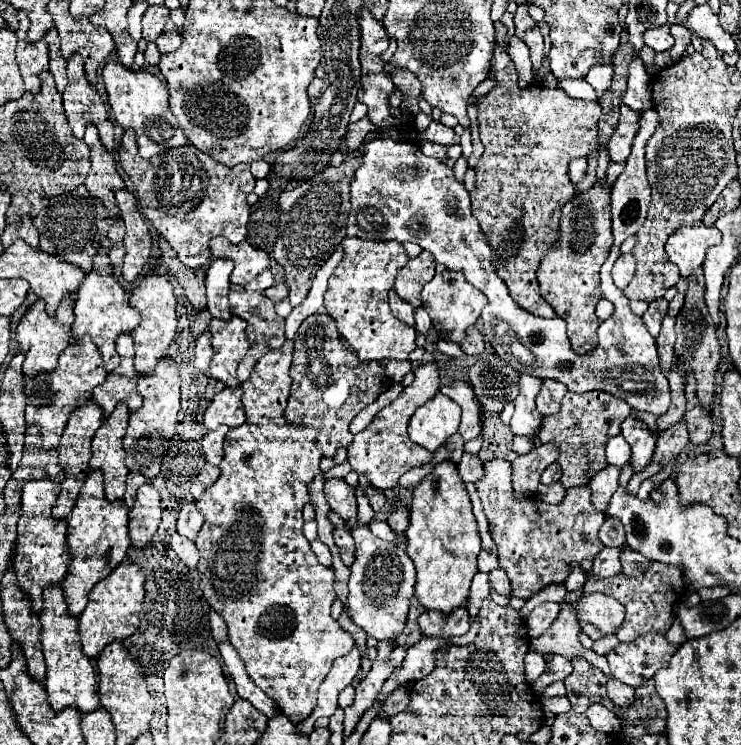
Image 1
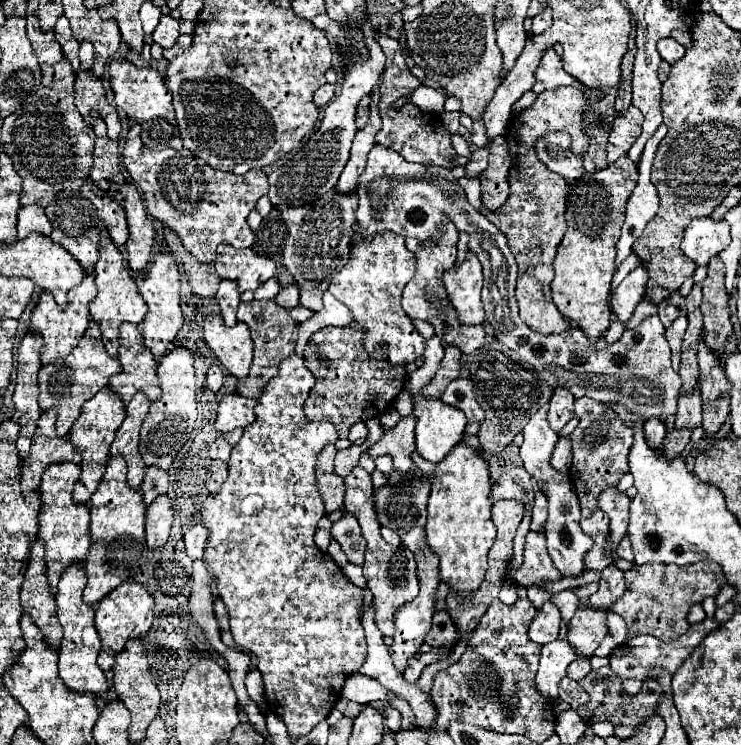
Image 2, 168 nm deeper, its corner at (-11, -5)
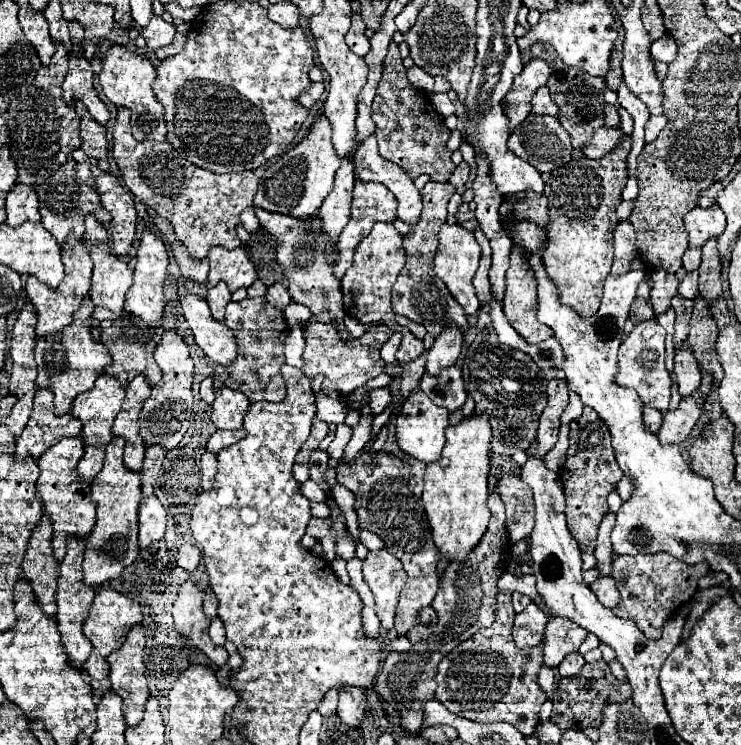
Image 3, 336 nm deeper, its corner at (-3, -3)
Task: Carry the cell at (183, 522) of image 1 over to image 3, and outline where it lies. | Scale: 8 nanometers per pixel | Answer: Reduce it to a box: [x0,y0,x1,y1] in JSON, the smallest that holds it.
[177,543,201,571]

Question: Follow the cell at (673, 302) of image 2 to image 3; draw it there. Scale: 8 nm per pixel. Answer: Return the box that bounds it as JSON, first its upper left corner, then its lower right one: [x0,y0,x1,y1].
[647,269,679,315]

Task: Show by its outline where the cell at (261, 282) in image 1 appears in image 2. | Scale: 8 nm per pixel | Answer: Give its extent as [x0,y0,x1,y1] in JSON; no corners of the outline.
[255,277,281,301]

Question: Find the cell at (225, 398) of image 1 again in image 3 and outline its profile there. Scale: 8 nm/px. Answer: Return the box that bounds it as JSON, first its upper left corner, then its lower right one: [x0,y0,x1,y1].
[211,387,249,429]

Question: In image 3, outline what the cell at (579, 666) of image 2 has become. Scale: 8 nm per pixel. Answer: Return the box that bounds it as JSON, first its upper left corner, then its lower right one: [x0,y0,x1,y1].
[557,653,585,677]

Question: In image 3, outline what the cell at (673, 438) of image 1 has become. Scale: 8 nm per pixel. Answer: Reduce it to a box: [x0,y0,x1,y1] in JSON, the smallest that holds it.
[675,345,701,397]

